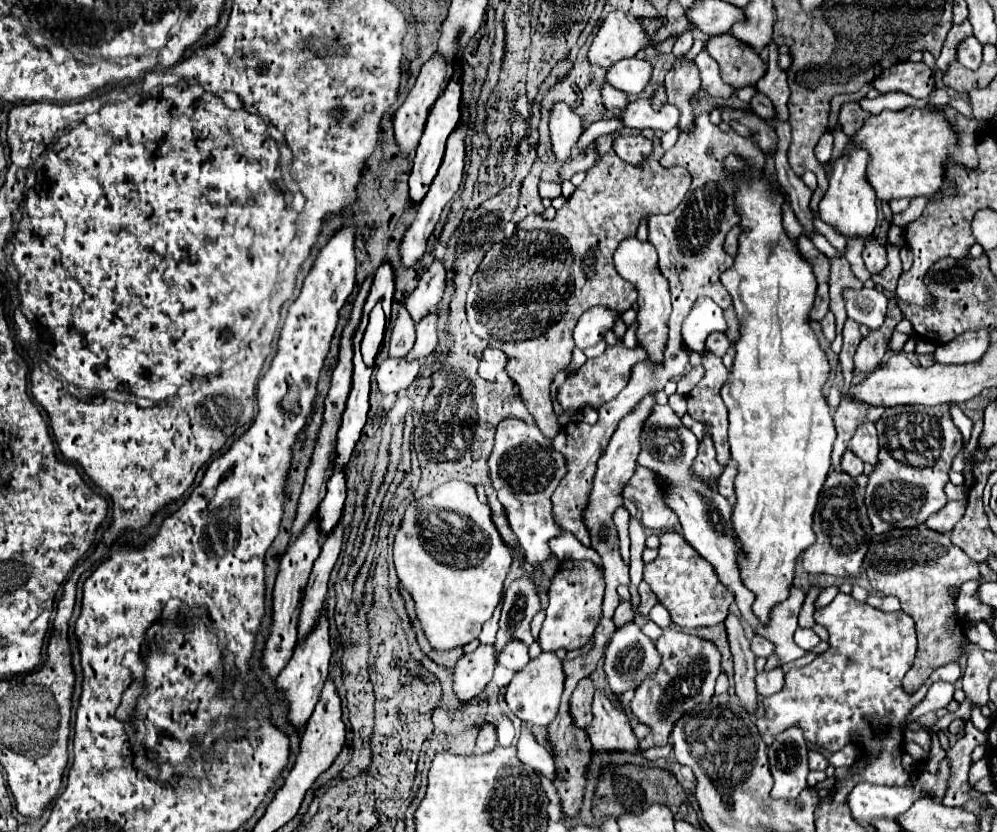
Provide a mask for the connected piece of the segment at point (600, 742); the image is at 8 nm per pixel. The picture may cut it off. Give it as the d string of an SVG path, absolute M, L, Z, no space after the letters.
M596 689L594 719L588 725L588 735L592 741L592 749L596 751L636 751L638 739L630 727L626 711L618 705L614 695L606 695L602 689Z

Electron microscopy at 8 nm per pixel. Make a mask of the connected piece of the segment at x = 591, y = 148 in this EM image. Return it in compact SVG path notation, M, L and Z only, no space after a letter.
M592 141L588 147L584 147L584 151L582 153L578 153L576 157L572 157L570 161L566 161L564 165L562 165L562 169L560 169L560 177L562 179L570 179L574 173L578 173L578 171L588 171L588 169L592 169L594 165L598 163L598 151L596 151L596 143Z

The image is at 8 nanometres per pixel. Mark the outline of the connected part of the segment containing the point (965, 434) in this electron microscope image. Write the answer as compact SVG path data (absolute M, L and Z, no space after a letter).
M952 405L952 421L962 431L962 439L964 439L964 445L966 445L970 441L970 433L972 433L972 421L962 413L962 409L958 405Z

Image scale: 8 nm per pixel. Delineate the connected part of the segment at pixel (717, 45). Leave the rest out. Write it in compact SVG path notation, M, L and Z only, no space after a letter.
M732 35L710 37L706 51L720 65L724 83L732 85L736 91L756 85L766 75L766 61L750 45L734 39Z

